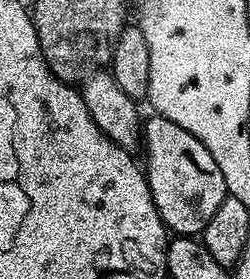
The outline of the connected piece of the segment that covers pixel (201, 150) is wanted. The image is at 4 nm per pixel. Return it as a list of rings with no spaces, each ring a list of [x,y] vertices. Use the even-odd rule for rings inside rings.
[[[153,114],[151,118],[142,127],[142,147],[148,150],[146,174],[154,205],[173,236],[199,236],[210,225],[218,205],[229,196],[222,169],[194,133],[186,133],[182,125],[174,125],[161,115]]]

